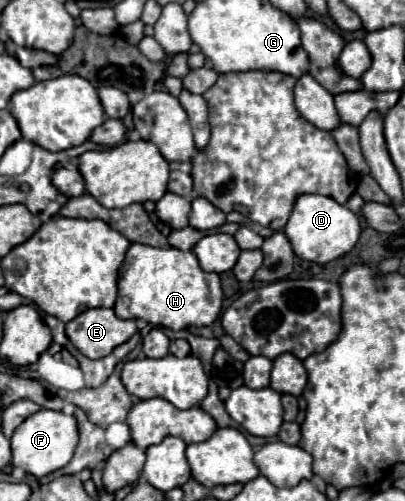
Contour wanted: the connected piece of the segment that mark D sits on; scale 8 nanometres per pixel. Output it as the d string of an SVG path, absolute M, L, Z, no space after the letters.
M304 194L296 200L290 220L284 226L284 232L286 236L290 236L290 244L294 244L296 256L316 264L326 264L344 256L356 246L360 238L360 222L354 212L338 204L336 200L320 194Z

